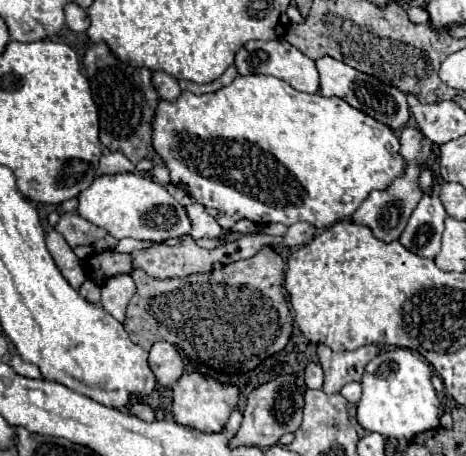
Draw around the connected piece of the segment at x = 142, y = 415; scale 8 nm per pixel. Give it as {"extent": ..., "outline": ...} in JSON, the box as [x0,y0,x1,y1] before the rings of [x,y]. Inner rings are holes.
{"extent":[128,400,156,422],"outline":[[[136,400],[136,402],[132,402],[132,404],[128,406],[128,410],[130,410],[134,416],[138,416],[140,420],[144,420],[144,422],[152,422],[152,420],[156,420],[156,412],[154,412],[154,408],[152,408],[150,404],[146,404],[144,400]]]}

